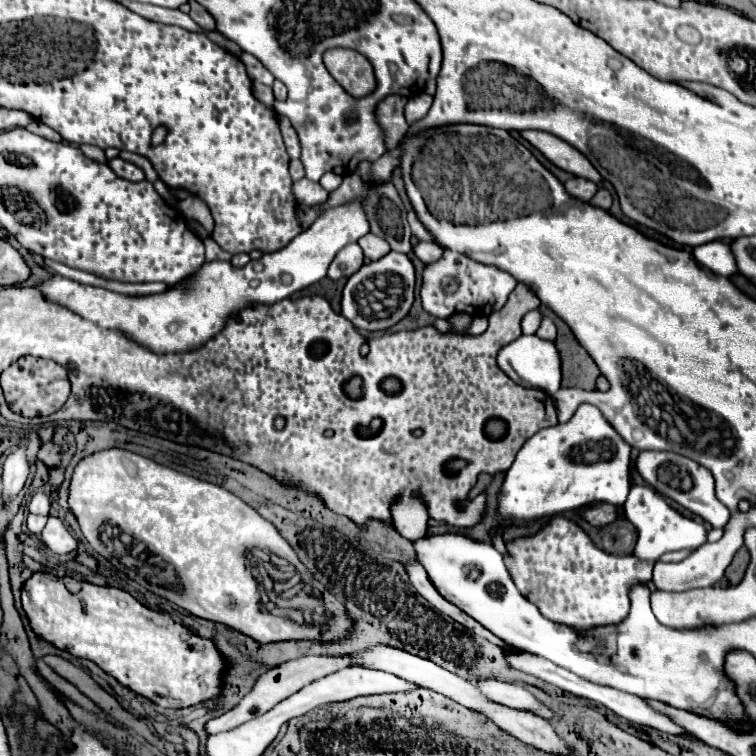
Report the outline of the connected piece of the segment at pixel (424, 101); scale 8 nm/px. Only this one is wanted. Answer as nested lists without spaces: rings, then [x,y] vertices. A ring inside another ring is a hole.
[[[420,92],[416,96],[412,96],[404,108],[404,116],[406,116],[406,122],[408,124],[414,124],[418,122],[420,118],[424,118],[428,114],[432,106],[432,96],[428,96],[426,92]]]

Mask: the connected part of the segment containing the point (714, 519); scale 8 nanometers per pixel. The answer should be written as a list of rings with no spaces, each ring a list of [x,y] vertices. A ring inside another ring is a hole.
[[[642,450],[636,458],[636,468],[638,472],[642,474],[642,478],[654,488],[658,490],[660,494],[668,496],[668,498],[674,498],[678,500],[680,498],[680,504],[684,508],[688,508],[690,512],[696,512],[698,516],[702,516],[708,524],[712,524],[712,528],[718,528],[718,526],[724,526],[728,520],[730,520],[730,510],[716,500],[716,494],[714,494],[714,478],[712,474],[696,464],[694,460],[690,458],[684,458],[680,454],[674,454],[674,452],[654,452],[654,450]]]

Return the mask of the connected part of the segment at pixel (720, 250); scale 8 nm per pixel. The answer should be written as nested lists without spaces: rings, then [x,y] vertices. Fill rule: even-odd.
[[[716,240],[712,244],[702,244],[702,246],[694,248],[692,254],[698,260],[698,264],[702,264],[704,268],[716,272],[718,276],[730,278],[738,272],[736,260],[734,260],[734,254],[732,254],[728,242]]]

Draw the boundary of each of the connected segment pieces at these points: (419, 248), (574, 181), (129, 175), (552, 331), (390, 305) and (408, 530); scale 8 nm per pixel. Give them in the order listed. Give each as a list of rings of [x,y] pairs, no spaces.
[[[418,242],[414,246],[414,254],[424,262],[424,264],[430,264],[434,260],[438,260],[442,256],[442,248],[438,244],[432,244],[432,242]]]
[[[570,178],[566,184],[564,184],[566,192],[572,194],[572,198],[576,200],[584,200],[588,202],[594,194],[596,194],[596,184],[592,184],[590,180],[584,180],[584,178]]]
[[[122,158],[110,160],[108,166],[110,166],[120,178],[126,178],[126,180],[132,180],[132,182],[140,182],[140,180],[146,178],[144,172],[142,172],[138,166],[134,166],[132,162],[126,162],[126,160],[122,160]]]
[[[544,318],[542,320],[542,324],[538,328],[538,336],[542,340],[554,340],[556,338],[556,326],[554,326],[554,322],[550,318]]]
[[[388,252],[384,258],[364,264],[354,272],[342,292],[342,316],[356,328],[378,332],[400,322],[414,302],[414,266],[406,254]]]
[[[410,494],[408,498],[398,498],[396,504],[392,504],[392,522],[400,536],[412,542],[420,540],[424,538],[428,524],[426,506],[416,494]]]

